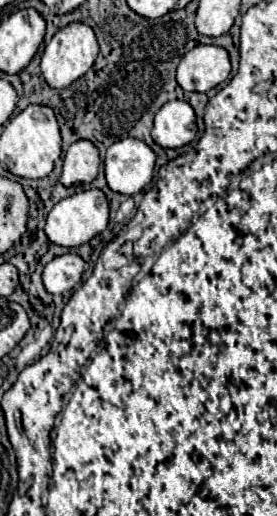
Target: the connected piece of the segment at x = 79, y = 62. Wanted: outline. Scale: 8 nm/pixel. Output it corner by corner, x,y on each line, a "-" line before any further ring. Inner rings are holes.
69,23
69,25
61,27
53,35
53,39
47,43
43,57
41,57
41,73
49,85
53,85
57,89
69,87
75,79
79,79
81,75
87,73
87,69
93,67
97,53
99,53
99,45
97,45
97,37
95,37
93,29
85,23

